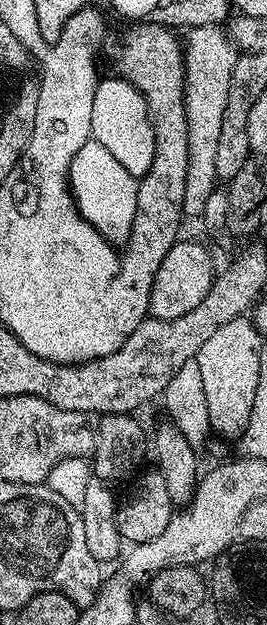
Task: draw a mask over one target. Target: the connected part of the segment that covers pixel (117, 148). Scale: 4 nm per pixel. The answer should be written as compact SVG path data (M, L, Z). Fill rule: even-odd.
M122 77L102 78L93 99L94 142L104 147L108 155L124 172L139 174L139 163L153 163L156 153L155 127L152 125L147 102L133 84Z

